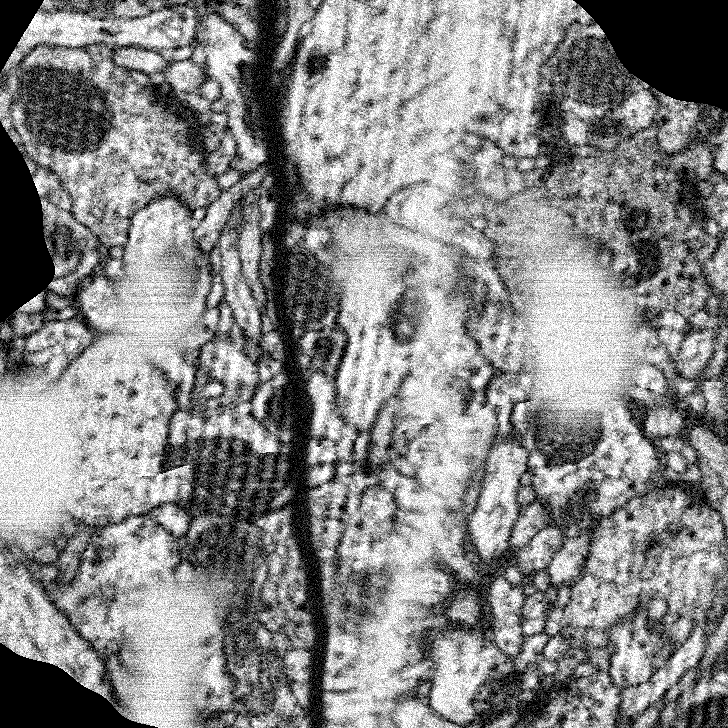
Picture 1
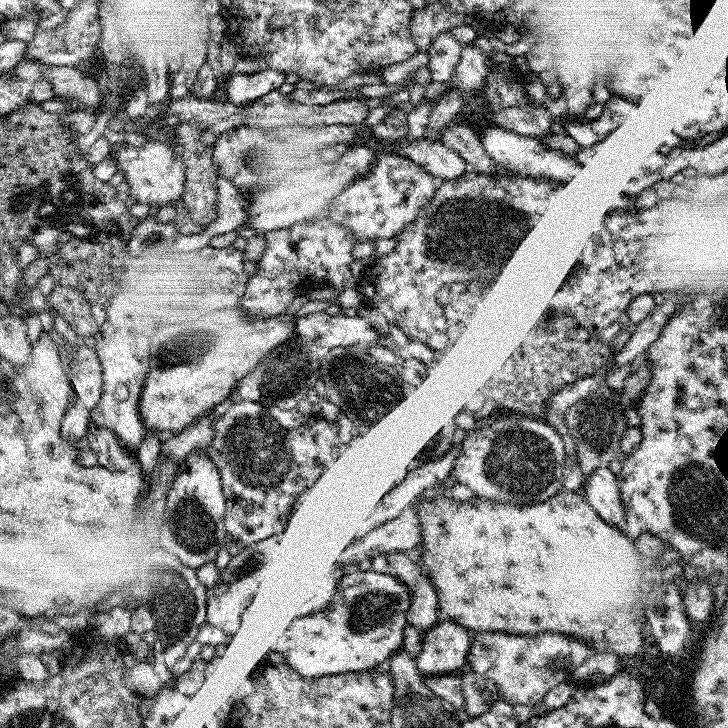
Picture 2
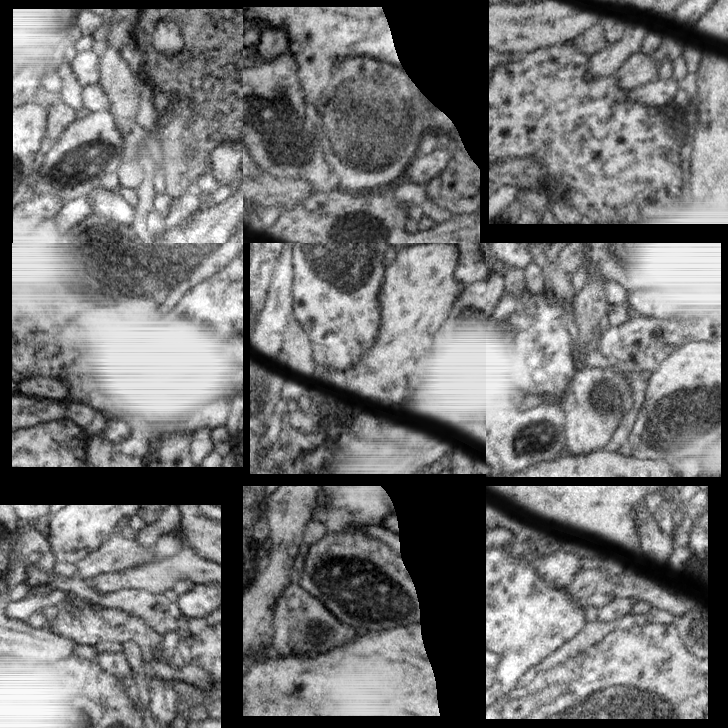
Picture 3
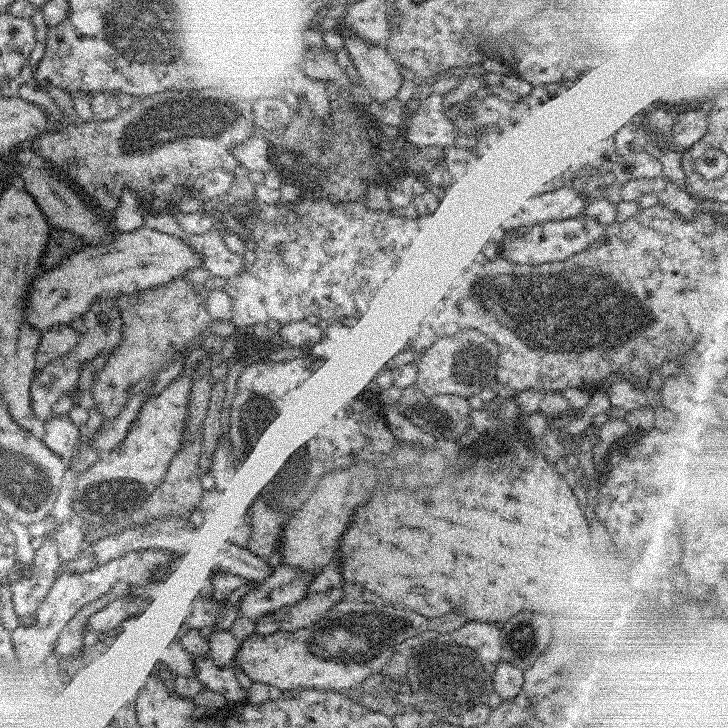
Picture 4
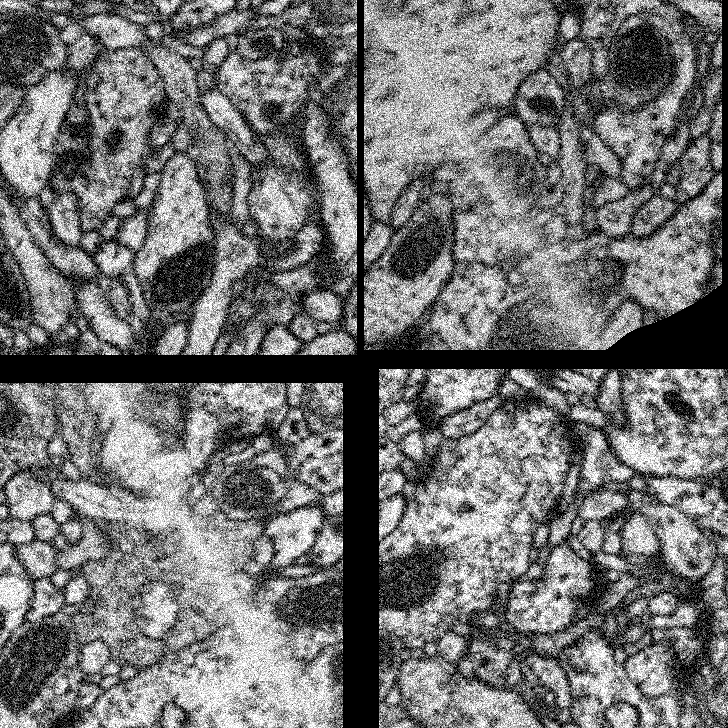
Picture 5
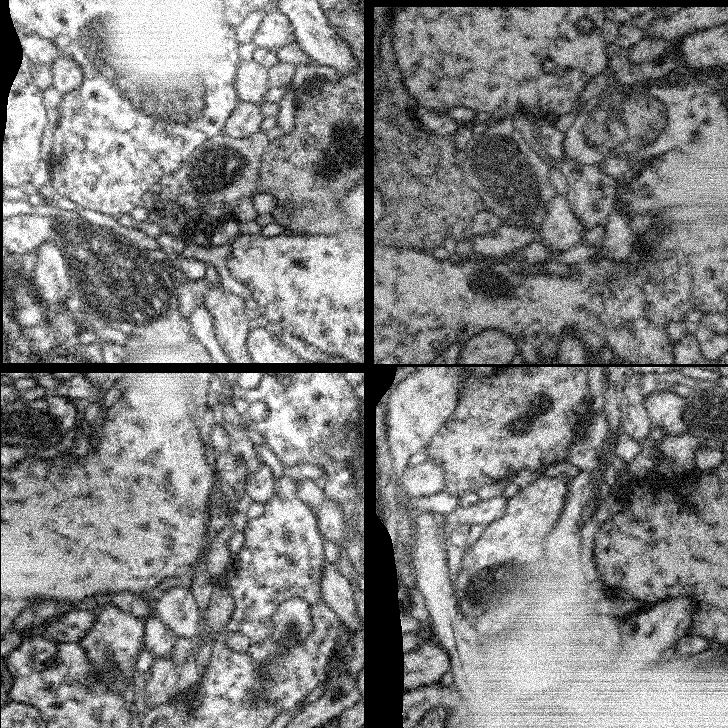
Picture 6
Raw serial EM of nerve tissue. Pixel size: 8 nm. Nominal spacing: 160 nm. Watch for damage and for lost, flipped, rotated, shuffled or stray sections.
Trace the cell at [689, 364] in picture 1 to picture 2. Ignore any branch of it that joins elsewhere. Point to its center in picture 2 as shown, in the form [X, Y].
[67, 81]

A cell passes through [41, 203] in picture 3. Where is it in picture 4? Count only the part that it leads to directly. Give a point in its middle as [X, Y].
[173, 535]

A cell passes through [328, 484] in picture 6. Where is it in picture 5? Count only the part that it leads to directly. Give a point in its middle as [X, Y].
[548, 605]

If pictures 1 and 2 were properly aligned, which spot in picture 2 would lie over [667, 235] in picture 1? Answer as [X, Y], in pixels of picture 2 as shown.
[25, 175]

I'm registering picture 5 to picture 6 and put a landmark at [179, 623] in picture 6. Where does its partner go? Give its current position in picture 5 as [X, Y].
[535, 100]

